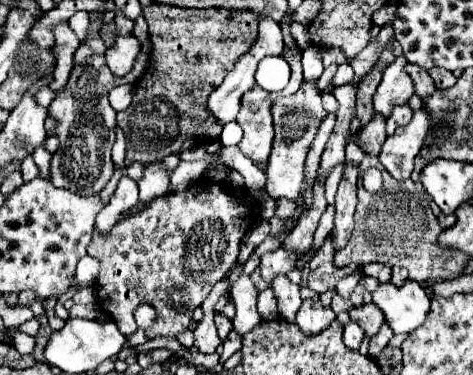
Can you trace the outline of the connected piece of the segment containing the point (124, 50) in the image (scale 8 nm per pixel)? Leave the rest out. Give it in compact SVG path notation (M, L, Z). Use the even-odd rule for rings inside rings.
M117 36L115 44L105 52L107 66L113 76L125 76L131 68L141 50L141 44L135 36Z

